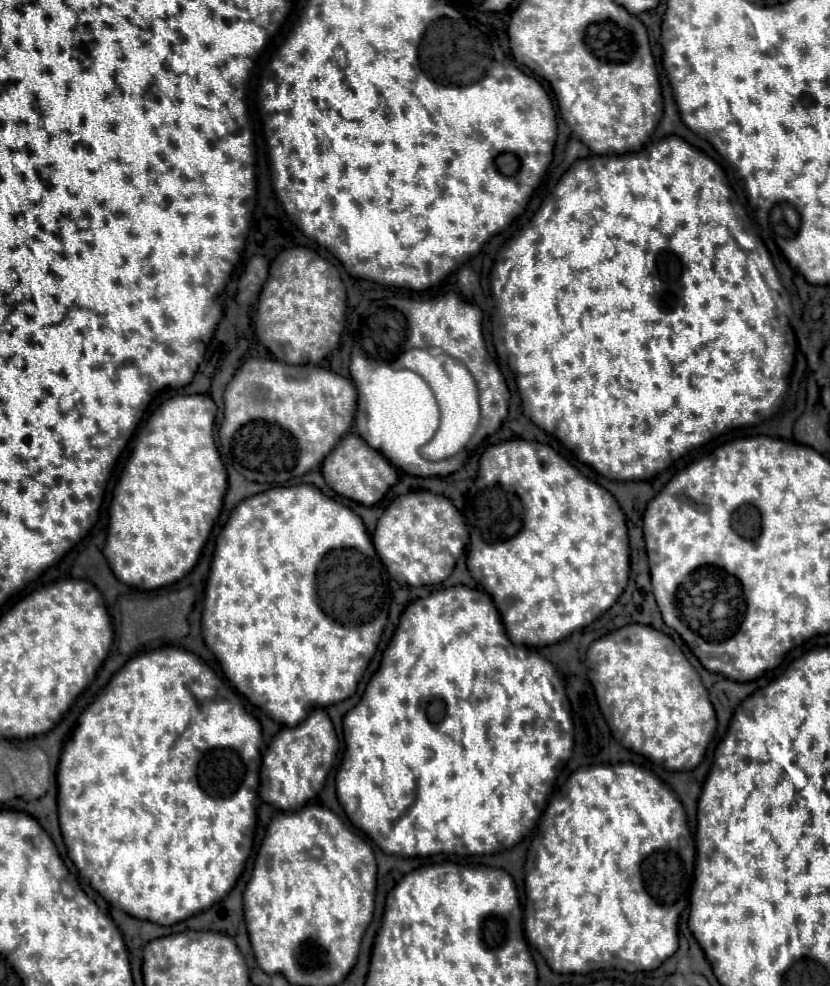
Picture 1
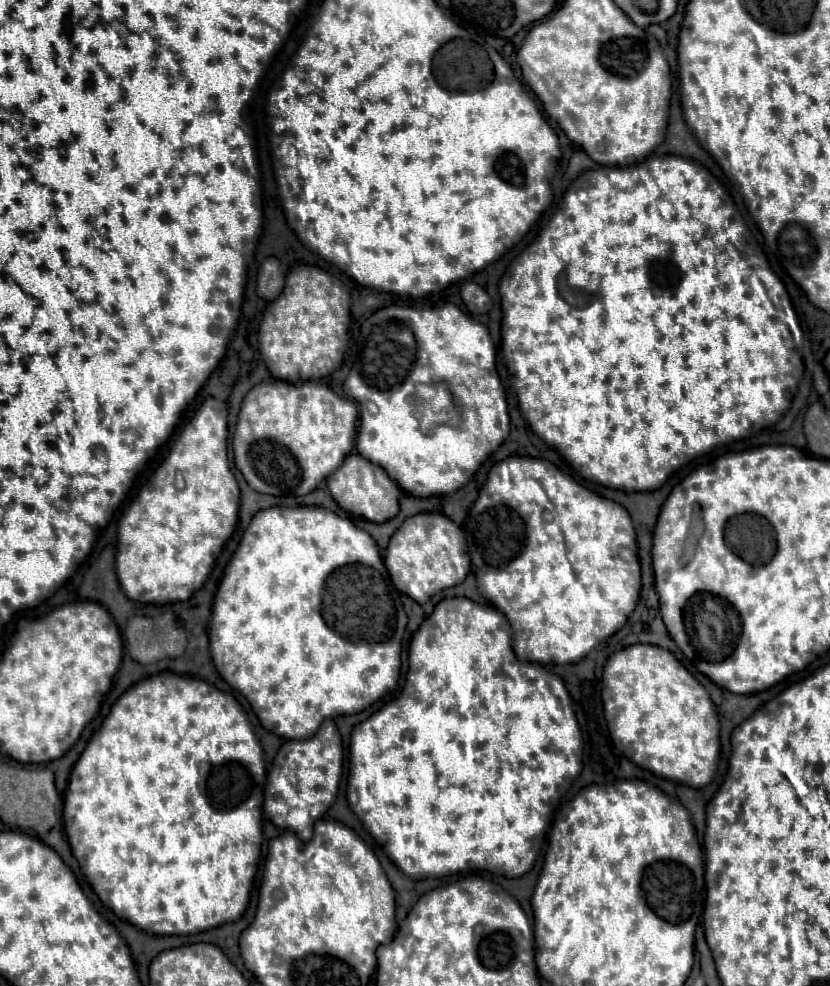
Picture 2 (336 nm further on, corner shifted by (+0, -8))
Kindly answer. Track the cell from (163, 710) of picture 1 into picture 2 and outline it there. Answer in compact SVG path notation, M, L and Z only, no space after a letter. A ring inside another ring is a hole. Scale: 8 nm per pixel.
M163 671L153 677L147 677L135 683L129 691L125 691L117 703L111 707L111 713L103 721L100 729L91 737L83 753L79 755L69 785L65 791L65 807L63 807L63 823L65 833L71 845L71 851L85 875L85 881L95 887L93 891L119 919L129 921L131 925L149 931L153 935L191 935L199 933L223 923L237 921L247 903L249 891L253 886L253 877L257 871L257 861L261 855L261 803L263 803L263 787L265 787L265 763L263 749L257 743L251 725L243 707L229 693L219 691L203 679L183 677L173 671Z

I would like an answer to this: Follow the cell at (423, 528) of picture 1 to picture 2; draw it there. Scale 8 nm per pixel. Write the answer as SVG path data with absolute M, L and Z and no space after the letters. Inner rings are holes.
M417 513L407 517L389 539L385 567L389 569L393 585L397 585L401 593L409 595L417 603L425 603L431 595L459 585L471 569L471 559L459 525L443 513Z

